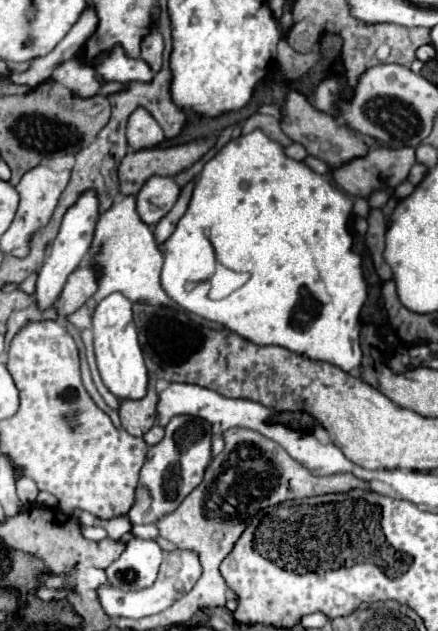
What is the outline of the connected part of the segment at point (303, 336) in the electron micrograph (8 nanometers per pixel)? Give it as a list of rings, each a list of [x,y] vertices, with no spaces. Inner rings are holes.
[[[262,130],[238,136],[204,166],[194,184],[186,214],[180,218],[172,238],[164,242],[162,286],[184,310],[218,322],[254,344],[276,344],[356,374],[362,362],[360,312],[368,292],[360,266],[362,258],[352,252],[352,236],[348,232],[350,212],[352,198],[342,190],[336,190],[326,176],[312,172],[304,162],[288,158],[284,148],[270,140]],[[200,240],[213,245],[216,262],[236,272],[250,274],[250,280],[224,300],[188,296],[188,288],[196,288],[196,284],[200,284],[198,280],[202,280],[198,274],[200,252],[196,252],[202,244]]]

